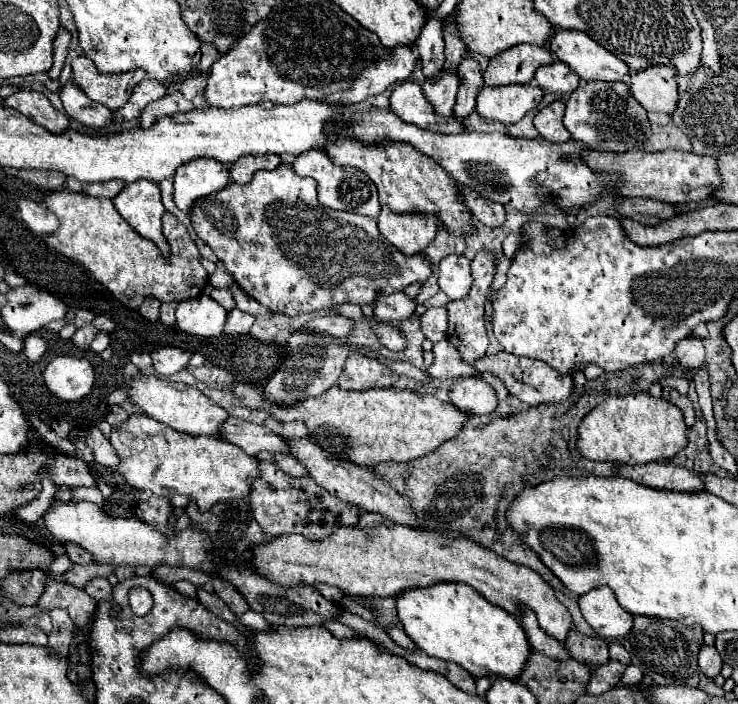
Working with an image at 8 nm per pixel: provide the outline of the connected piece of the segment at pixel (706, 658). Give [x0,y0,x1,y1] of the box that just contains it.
[699,645,721,679]

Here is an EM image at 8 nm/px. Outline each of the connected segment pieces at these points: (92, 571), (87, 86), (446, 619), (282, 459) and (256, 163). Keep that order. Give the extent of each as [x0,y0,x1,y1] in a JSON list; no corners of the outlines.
[[65,565,115,587],[73,57,143,111],[397,583,531,679],[255,451,307,477],[231,157,279,183]]

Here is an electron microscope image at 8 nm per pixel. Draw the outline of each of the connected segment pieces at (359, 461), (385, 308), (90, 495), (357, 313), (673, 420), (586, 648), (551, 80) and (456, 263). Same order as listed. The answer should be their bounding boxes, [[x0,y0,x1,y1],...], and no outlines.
[[233,383,469,467],[375,291,417,319],[73,487,105,507],[335,303,365,319],[579,393,687,465],[565,631,609,665],[535,61,579,95],[439,255,471,299]]

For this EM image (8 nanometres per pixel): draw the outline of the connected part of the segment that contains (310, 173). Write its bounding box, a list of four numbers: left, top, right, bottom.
[293,149,381,217]

